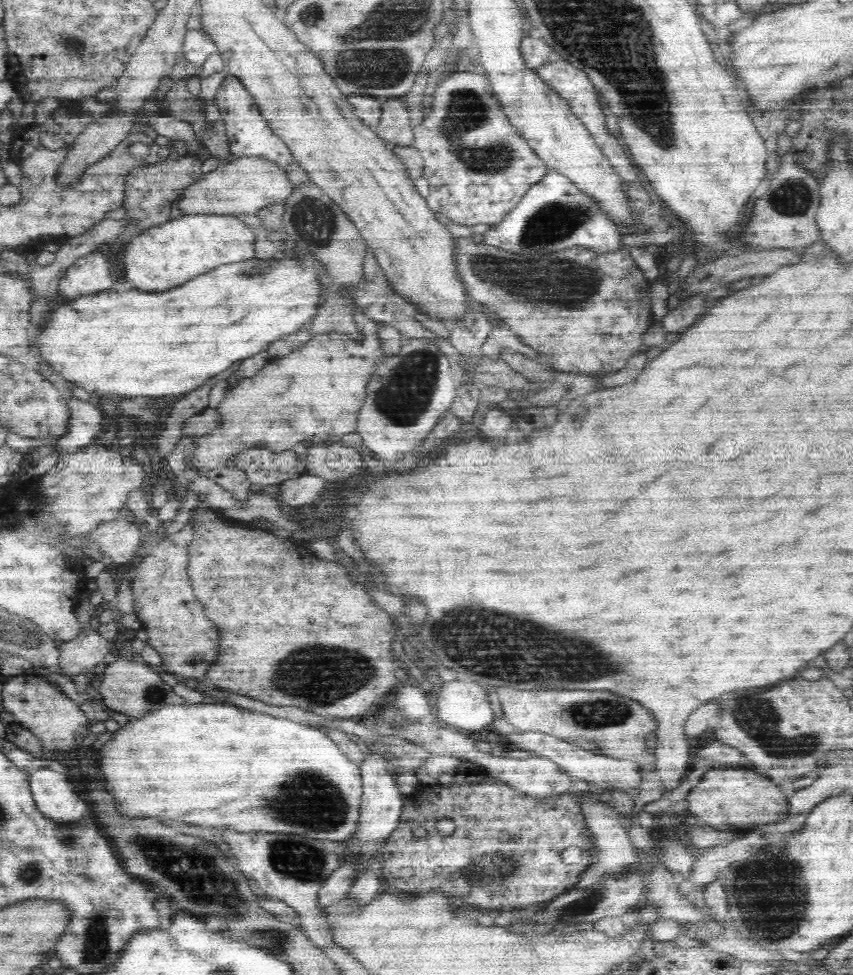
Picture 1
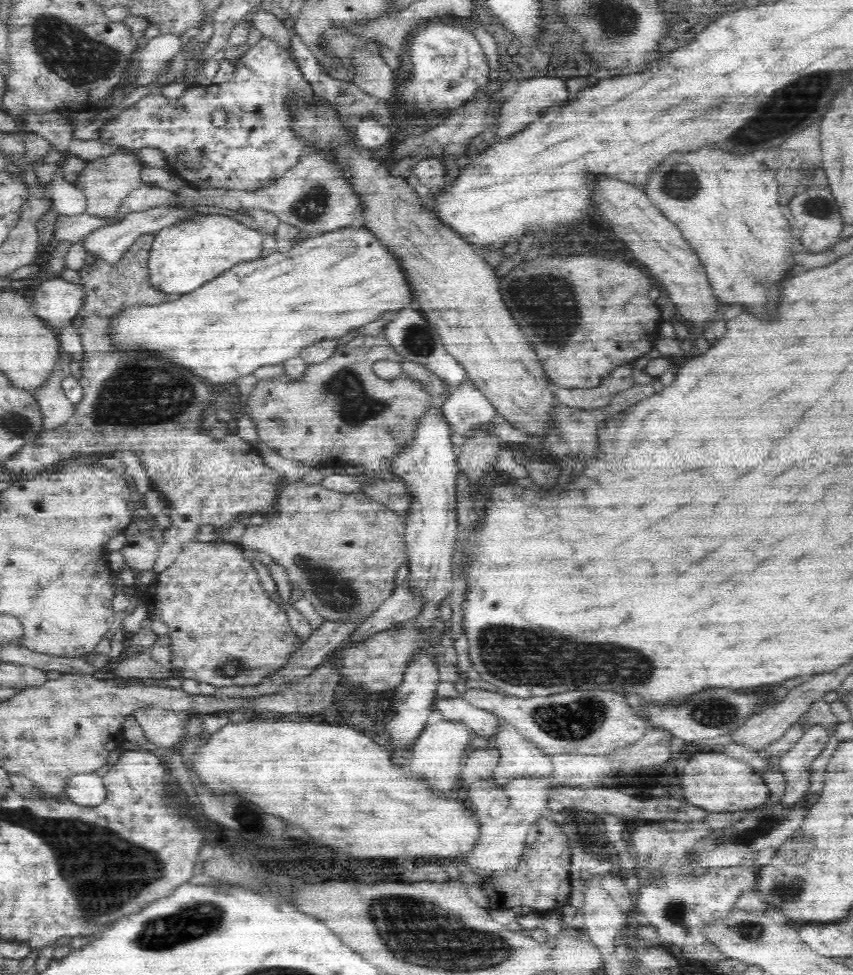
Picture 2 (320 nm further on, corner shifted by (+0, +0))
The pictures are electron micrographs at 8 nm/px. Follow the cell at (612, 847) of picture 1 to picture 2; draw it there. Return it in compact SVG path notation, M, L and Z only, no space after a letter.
M506 725L506 728L496 735L495 746L500 760L490 780L496 786L506 786L516 777L529 776L546 780L555 775L551 758L532 742L520 737L510 725Z

